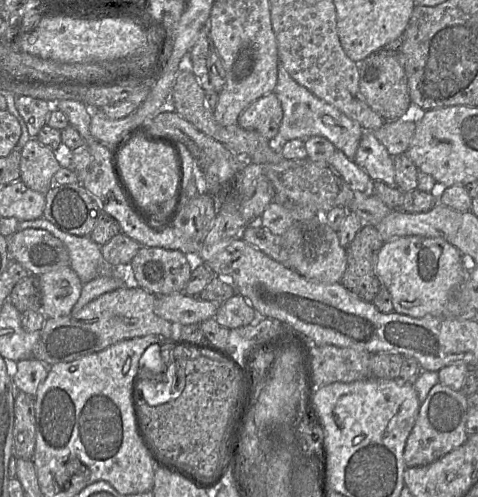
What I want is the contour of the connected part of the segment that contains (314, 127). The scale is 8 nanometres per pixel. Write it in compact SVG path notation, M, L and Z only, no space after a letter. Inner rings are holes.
M281 62L278 66L278 78L274 92L281 103L283 117L277 135L269 140L273 149L281 153L284 144L292 139L305 141L312 136L322 136L328 139L337 150L342 151L349 159L354 159L364 133L364 129L357 121L347 117L337 108L299 85L289 75Z

